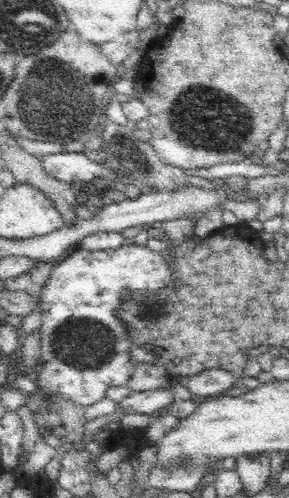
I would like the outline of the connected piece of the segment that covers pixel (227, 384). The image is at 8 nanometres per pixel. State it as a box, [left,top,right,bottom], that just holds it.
[184,368,235,398]

